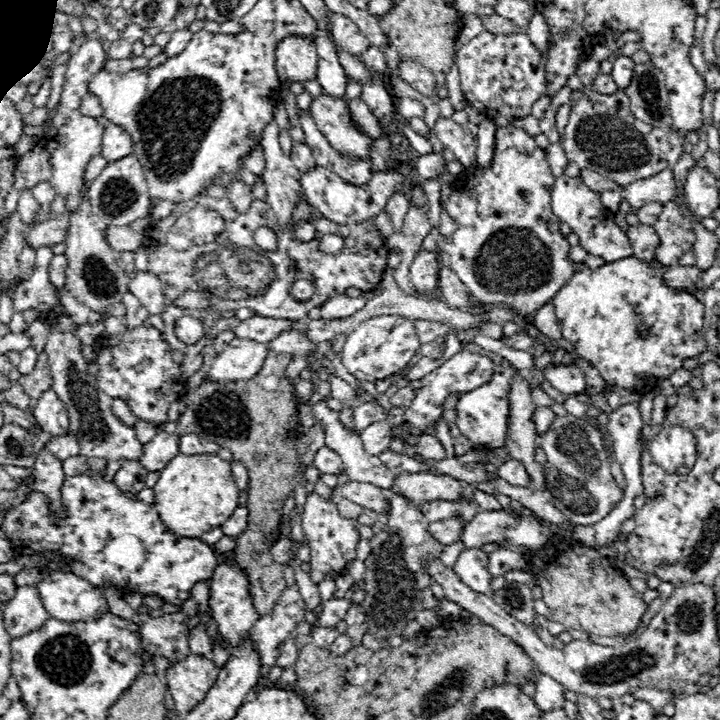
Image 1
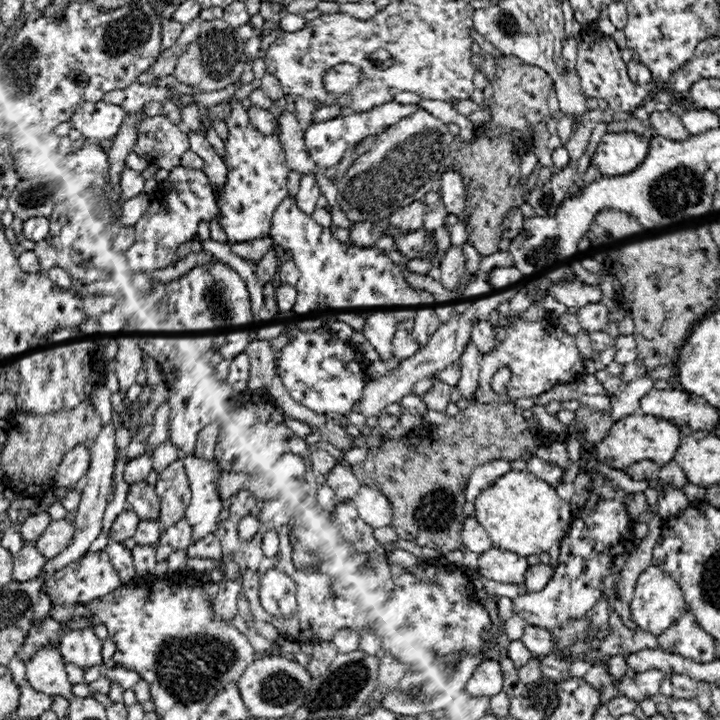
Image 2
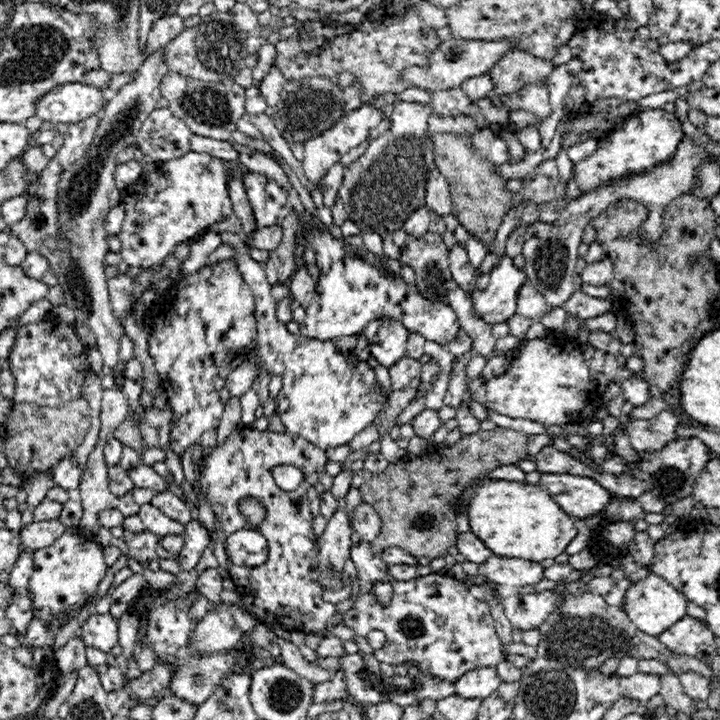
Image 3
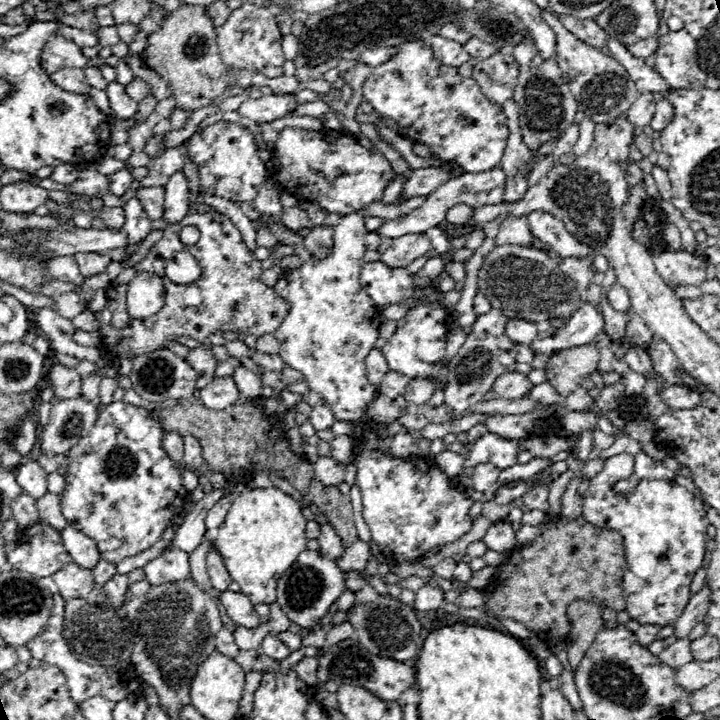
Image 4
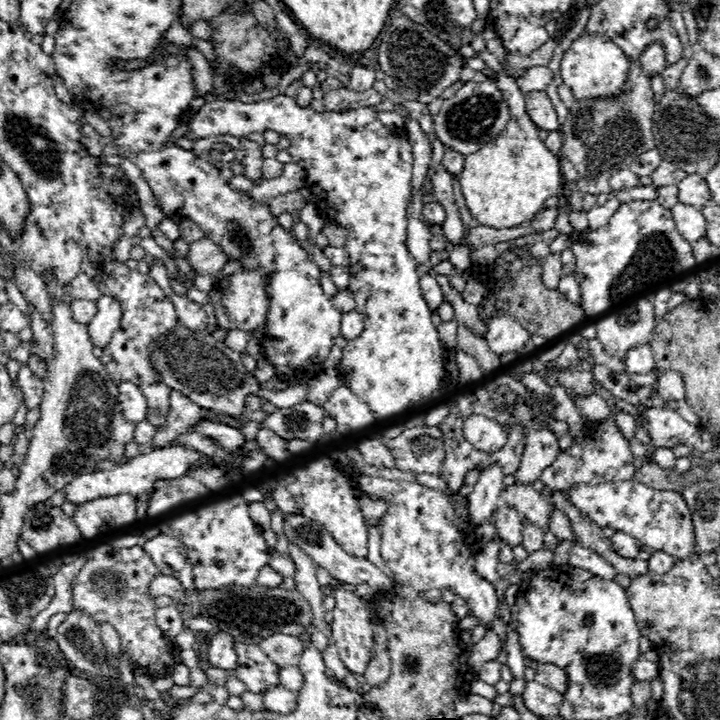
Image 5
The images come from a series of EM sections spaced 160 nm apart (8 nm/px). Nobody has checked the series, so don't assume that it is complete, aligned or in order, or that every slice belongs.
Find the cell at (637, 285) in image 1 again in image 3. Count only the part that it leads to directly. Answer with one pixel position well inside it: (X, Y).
(269, 198)

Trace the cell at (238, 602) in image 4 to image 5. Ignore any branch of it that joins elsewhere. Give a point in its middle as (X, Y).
(539, 108)

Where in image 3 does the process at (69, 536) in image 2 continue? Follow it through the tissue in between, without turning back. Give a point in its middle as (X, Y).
(39, 535)

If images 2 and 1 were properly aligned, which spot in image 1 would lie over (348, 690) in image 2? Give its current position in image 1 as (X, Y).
(88, 265)

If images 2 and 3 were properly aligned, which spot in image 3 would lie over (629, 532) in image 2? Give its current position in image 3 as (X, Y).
(638, 541)

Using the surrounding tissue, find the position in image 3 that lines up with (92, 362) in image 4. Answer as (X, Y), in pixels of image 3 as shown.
(304, 626)

